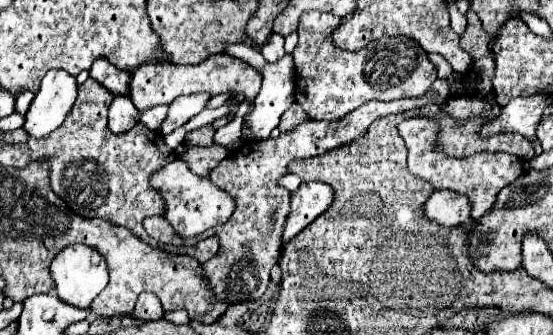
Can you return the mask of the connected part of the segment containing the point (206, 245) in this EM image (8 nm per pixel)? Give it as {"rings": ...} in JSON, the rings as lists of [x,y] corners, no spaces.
{"rings":[[[211,236],[211,238],[201,240],[199,244],[195,244],[195,246],[191,246],[191,248],[185,248],[185,246],[183,246],[183,248],[179,248],[179,252],[197,258],[197,260],[203,264],[203,262],[207,262],[213,254],[217,254],[217,248],[219,248],[219,240],[217,240],[215,236]]]}

